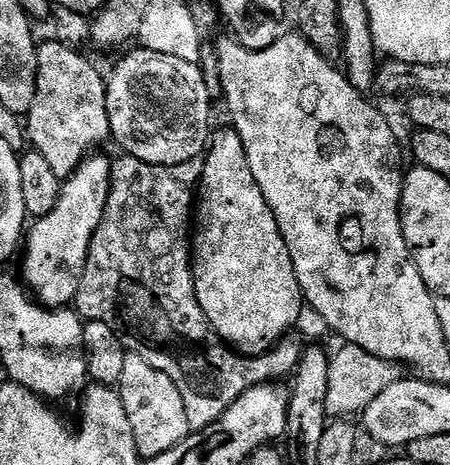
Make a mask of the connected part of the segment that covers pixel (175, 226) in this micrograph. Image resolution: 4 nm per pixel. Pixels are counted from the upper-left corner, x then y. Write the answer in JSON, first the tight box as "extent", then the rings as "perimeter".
{"extent":[73,153,305,432],"perimeter":[[[126,153],[120,154],[120,156],[119,160],[116,158],[111,164],[111,192],[109,193],[109,201],[105,205],[105,217],[101,217],[101,225],[97,225],[97,233],[93,233],[93,241],[89,245],[89,257],[85,261],[85,273],[81,277],[81,285],[73,307],[80,319],[104,322],[105,325],[109,325],[109,328],[113,329],[113,332],[120,338],[130,354],[145,357],[145,361],[149,361],[149,365],[153,365],[153,369],[161,369],[161,373],[165,373],[165,377],[169,377],[169,381],[173,381],[173,385],[177,385],[177,390],[181,392],[181,401],[185,401],[185,417],[189,417],[191,431],[197,432],[217,422],[225,413],[225,409],[229,409],[229,405],[233,405],[233,401],[237,401],[237,397],[241,397],[249,389],[262,383],[283,381],[294,376],[302,359],[305,343],[298,339],[298,334],[292,333],[285,336],[275,347],[270,347],[264,355],[249,356],[240,355],[238,351],[228,347],[220,339],[218,333],[209,325],[209,321],[195,296],[193,208],[197,203],[199,182],[203,176],[203,159],[190,159],[181,165],[153,165]]]}

